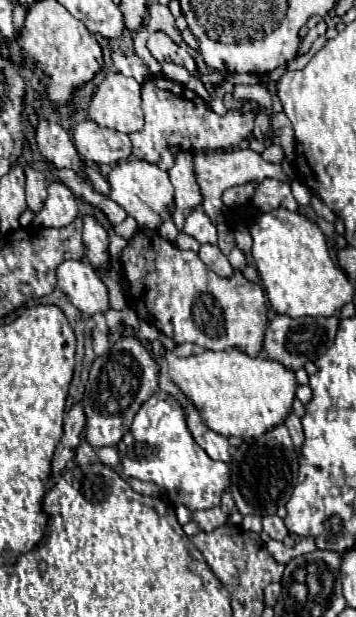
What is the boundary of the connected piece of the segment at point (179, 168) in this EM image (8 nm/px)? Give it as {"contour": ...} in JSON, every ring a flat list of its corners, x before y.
{"contour":[[177,151,175,153,175,165,169,171,171,183,175,187,175,213,173,213,173,221,177,225,177,229,183,227,185,217,201,203,201,193,199,187,195,183,195,175,193,175,193,165,191,165,193,153,189,151]]}

